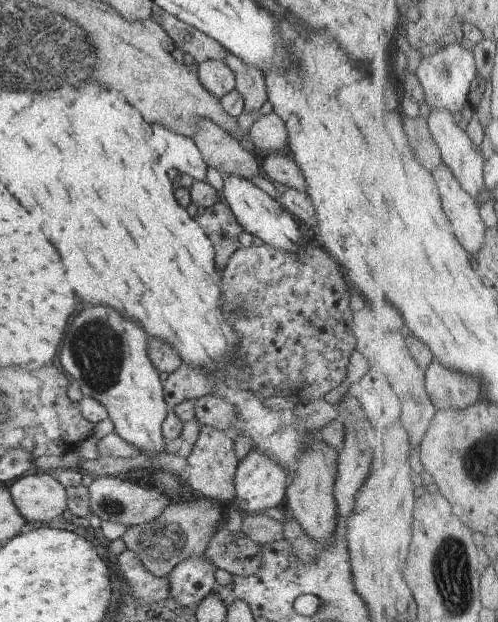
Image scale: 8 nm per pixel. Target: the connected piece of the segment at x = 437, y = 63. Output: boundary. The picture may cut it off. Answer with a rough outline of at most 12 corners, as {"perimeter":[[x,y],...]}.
{"perimeter":[[461,42],[424,59],[432,108],[460,112],[481,80],[478,56]]}

